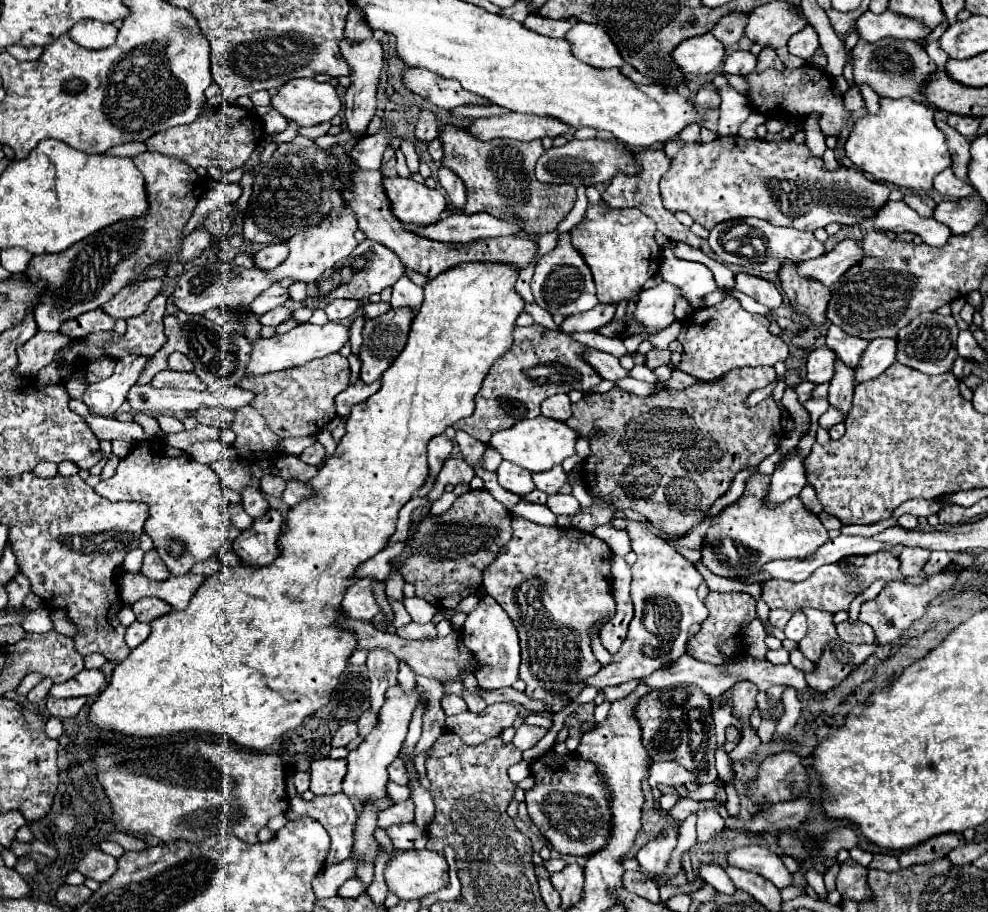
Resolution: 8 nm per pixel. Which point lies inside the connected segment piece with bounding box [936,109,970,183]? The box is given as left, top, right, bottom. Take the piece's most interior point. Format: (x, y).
(959, 146)

